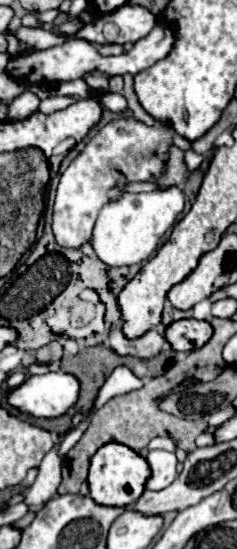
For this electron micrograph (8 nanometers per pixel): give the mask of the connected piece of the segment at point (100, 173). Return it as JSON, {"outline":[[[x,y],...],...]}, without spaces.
{"outline":[[[120,116],[114,124],[106,124],[60,178],[52,222],[56,242],[64,248],[80,248],[88,242],[100,208],[122,194],[122,184],[136,180],[152,182],[156,176],[164,174],[170,144],[172,128],[160,122],[150,128],[132,116]]]}

